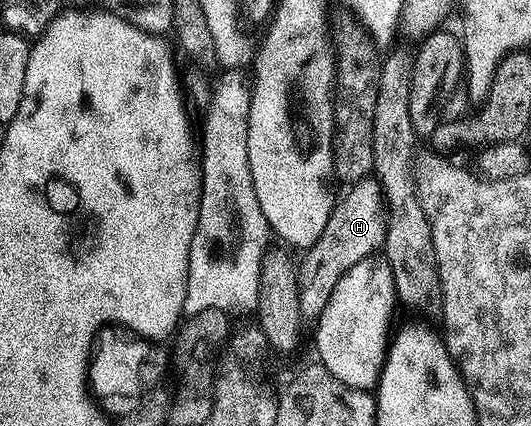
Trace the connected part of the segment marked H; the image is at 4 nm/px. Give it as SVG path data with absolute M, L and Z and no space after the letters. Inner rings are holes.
M375 178L360 179L351 184L344 196L337 198L326 221L326 229L307 248L304 260L299 260L296 280L300 286L300 312L306 317L318 317L334 293L334 285L354 265L365 262L383 248L388 221L384 205L384 194Z

